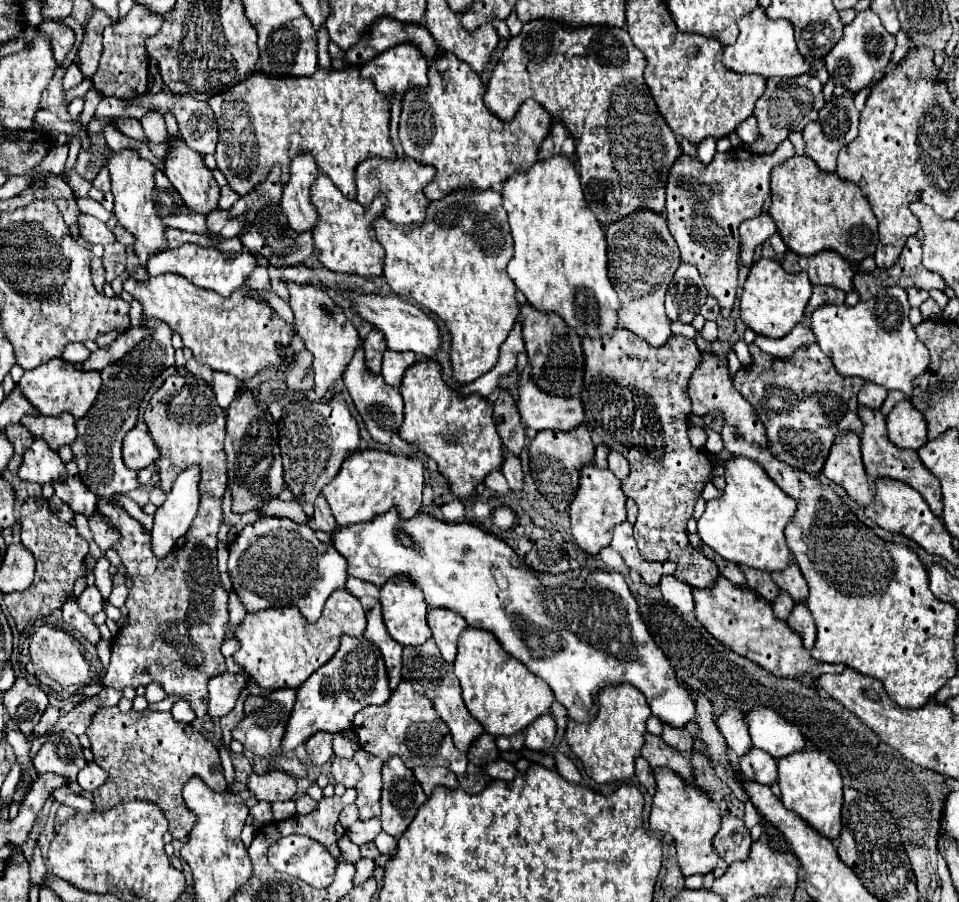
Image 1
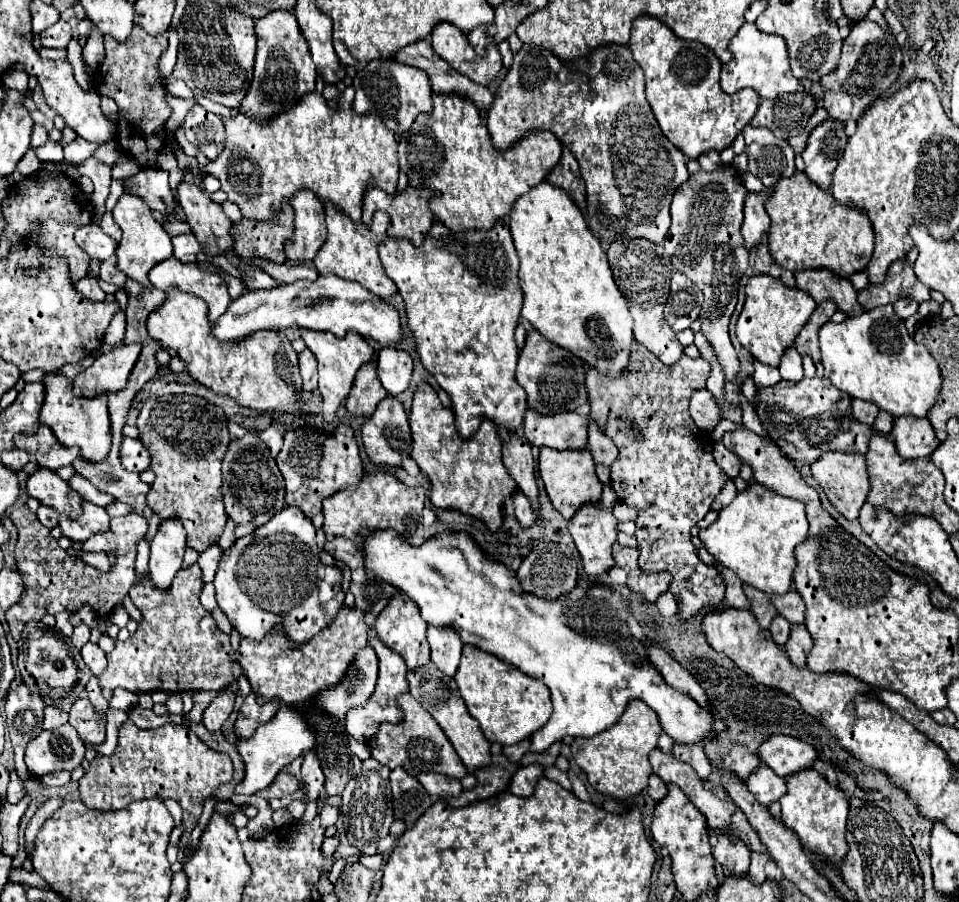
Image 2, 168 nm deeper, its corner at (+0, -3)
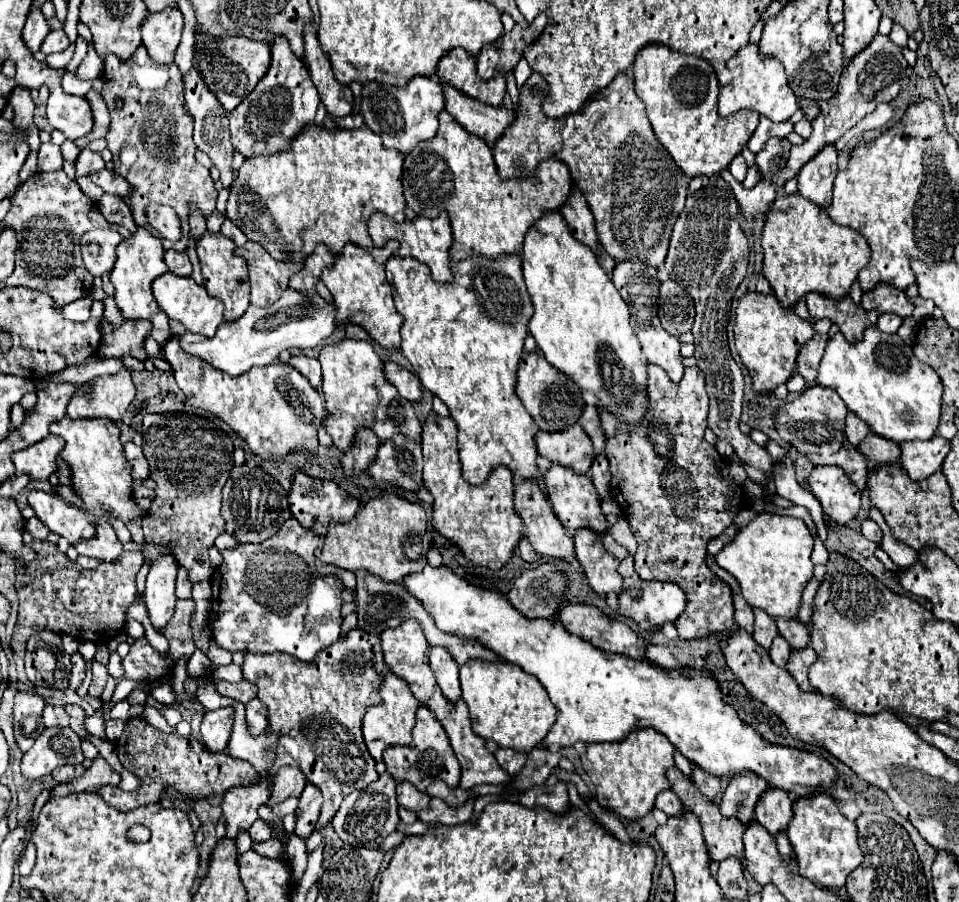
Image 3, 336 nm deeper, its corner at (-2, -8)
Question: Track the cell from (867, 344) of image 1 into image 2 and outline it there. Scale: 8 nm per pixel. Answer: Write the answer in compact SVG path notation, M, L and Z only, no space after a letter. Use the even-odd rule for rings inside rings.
M892 305L864 311L842 323L828 321L820 329L820 351L824 375L852 399L864 399L894 419L902 415L926 417L936 405L940 391L940 369L924 345L914 343L904 321L892 311Z

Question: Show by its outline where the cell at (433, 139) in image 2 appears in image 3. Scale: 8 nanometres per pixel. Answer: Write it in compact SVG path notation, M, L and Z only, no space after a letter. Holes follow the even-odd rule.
M442 110L440 112L440 128L438 128L436 136L432 140L418 144L416 148L412 148L412 152L408 152L404 156L402 184L404 184L406 204L416 214L422 214L428 218L436 218L440 212L448 214L450 226L452 226L452 238L454 238L450 258L462 260L466 256L498 258L502 254L520 252L524 234L528 232L532 222L538 220L546 210L560 208L560 204L568 198L572 178L570 178L568 166L562 160L546 158L538 164L538 170L530 178L502 180L496 170L490 146L476 134L466 132L466 128L462 128L462 124L458 124L454 120L454 116L450 116L446 110Z

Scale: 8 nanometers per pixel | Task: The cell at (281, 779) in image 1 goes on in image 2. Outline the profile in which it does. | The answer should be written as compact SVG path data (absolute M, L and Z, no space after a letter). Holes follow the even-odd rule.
M278 773L278 777L274 779L274 783L270 787L266 787L264 791L258 791L256 795L258 797L264 797L266 801L274 799L274 797L286 797L286 795L292 795L294 791L298 791L300 787L300 781L292 775L292 773Z

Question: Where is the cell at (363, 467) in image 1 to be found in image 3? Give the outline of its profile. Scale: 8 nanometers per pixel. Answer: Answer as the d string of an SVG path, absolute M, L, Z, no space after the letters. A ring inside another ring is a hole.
M382 492L376 498L370 498L354 516L354 520L346 522L346 524L330 524L328 534L324 538L324 546L322 546L322 554L320 560L326 564L336 564L340 568L352 570L356 572L358 568L366 568L370 574L380 576L386 582L400 582L404 576L412 574L412 572L420 572L426 564L426 552L430 546L430 536L428 536L428 516L426 516L426 508L422 504L414 504L408 502L404 498L400 498L398 494L392 492Z

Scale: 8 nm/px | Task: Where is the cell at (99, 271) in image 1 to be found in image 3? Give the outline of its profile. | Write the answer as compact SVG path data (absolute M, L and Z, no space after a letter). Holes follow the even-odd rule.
M82 296L70 304L66 304L62 308L64 316L68 320L74 320L74 322L86 322L90 318L90 308L92 308L92 298L90 296Z

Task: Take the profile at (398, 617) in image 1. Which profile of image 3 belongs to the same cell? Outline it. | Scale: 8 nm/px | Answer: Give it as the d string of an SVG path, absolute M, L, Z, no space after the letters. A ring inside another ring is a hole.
M406 620L402 622L398 628L390 628L390 630L384 630L380 634L380 640L382 640L382 652L384 652L384 660L386 664L390 666L390 670L404 678L412 690L412 694L424 702L432 696L434 692L434 686L436 686L436 680L434 680L434 674L432 674L432 668L428 664L428 642L426 642L426 636L424 636L424 630L420 628L420 624L416 620Z

